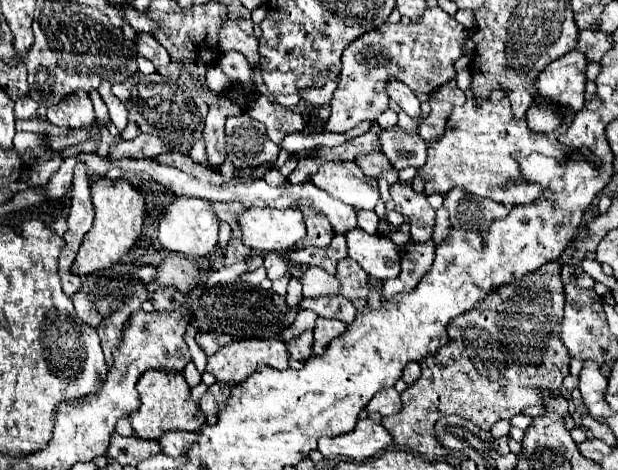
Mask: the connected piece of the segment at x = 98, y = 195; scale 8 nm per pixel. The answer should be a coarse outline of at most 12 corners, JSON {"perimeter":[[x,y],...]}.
{"perimeter":[[126,180],[92,184],[94,226],[72,264],[112,268],[140,236],[144,198]]}

